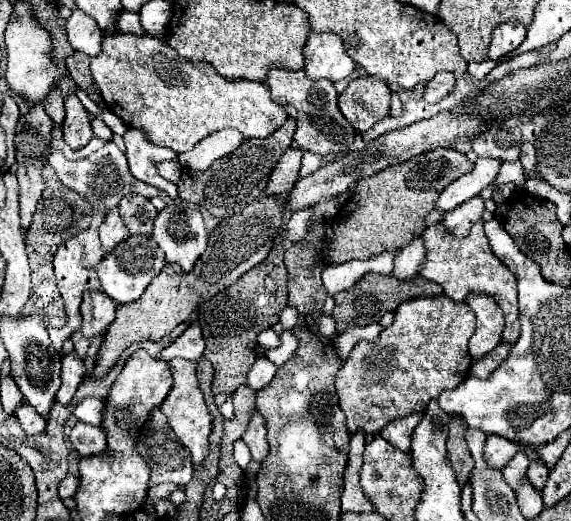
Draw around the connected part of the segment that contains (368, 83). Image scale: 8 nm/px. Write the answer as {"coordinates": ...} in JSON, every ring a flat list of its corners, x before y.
{"coordinates":[[367,76,349,82,339,94,339,110,357,132,367,132,375,122,389,114,389,100,389,86,375,76]]}

